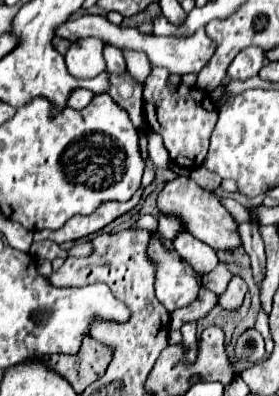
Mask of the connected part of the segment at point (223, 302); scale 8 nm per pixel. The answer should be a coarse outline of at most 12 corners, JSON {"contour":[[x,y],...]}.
{"contour":[[240,277],[230,281],[218,305],[226,311],[240,309],[246,283]]}

